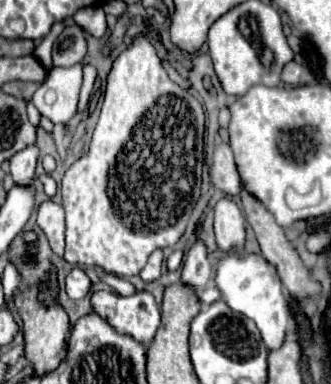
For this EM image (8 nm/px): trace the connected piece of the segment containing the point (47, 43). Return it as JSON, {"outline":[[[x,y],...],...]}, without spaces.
{"outline":[[[64,22],[55,23],[49,34],[42,40],[42,42],[35,48],[34,55],[39,62],[47,69],[53,67],[52,62],[52,49],[53,45],[58,38],[59,34],[65,29]]]}

